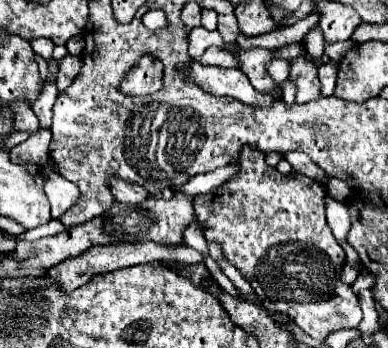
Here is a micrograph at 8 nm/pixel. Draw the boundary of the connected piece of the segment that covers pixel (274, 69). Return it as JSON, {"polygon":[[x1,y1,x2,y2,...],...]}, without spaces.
{"polygon":[[274,59,272,63,268,63,268,75,276,81,276,83,284,83,290,71,290,63,286,59]]}

